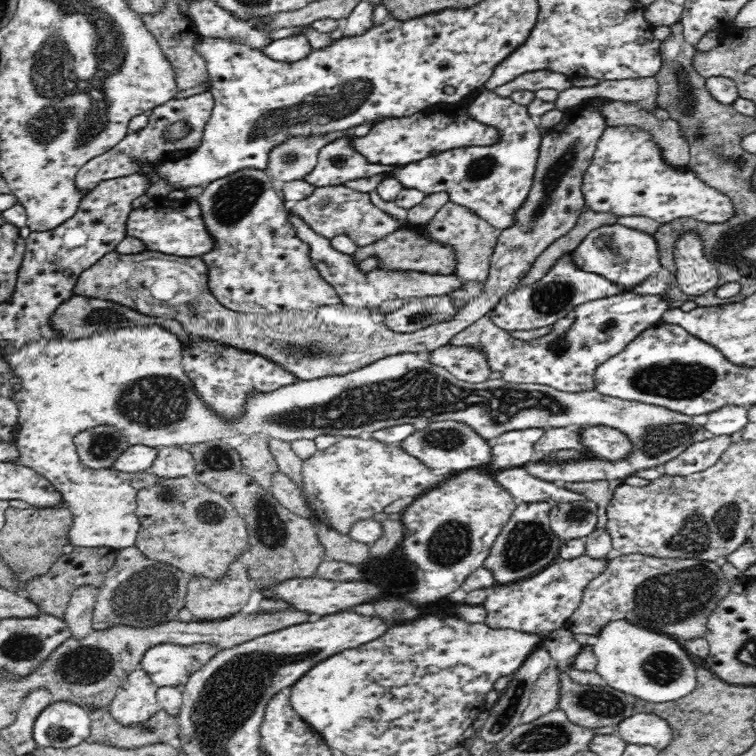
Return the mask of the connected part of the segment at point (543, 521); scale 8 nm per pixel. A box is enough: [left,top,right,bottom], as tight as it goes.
[483,502,562,584]

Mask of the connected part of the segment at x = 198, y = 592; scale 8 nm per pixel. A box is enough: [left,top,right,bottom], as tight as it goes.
[185,558,255,621]

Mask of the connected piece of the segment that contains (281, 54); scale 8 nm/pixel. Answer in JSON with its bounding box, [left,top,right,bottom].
[258,33,312,62]

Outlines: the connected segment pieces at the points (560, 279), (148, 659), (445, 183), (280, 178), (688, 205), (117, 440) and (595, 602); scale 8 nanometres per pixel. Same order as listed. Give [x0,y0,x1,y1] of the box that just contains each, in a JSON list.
[[488,252,624,333],[140,642,220,688],[386,86,542,229],[265,128,352,185],[582,126,734,224],[74,425,131,468],[563,553,730,640]]

